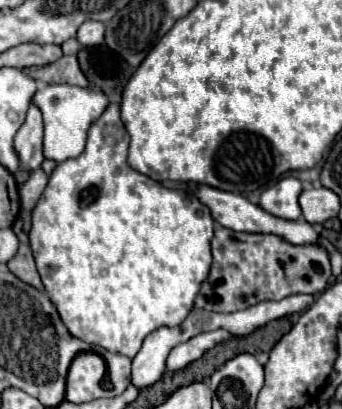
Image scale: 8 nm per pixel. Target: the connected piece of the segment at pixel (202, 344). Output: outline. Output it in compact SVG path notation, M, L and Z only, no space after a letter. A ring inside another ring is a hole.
M215 329L209 333L201 333L191 337L185 343L179 343L167 357L167 369L169 371L179 371L183 367L187 367L189 363L193 363L195 359L199 359L205 351L213 349L215 345L227 341L231 335L225 329Z

